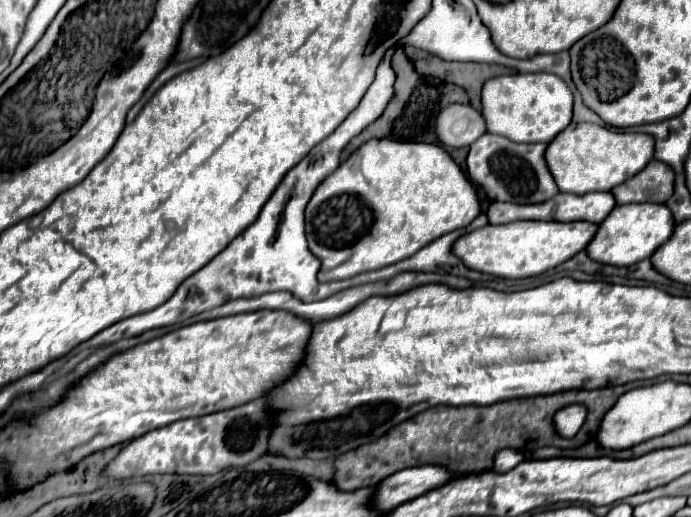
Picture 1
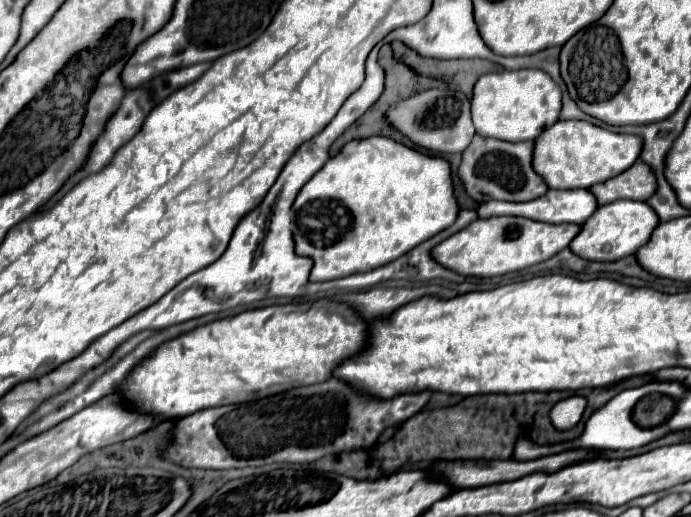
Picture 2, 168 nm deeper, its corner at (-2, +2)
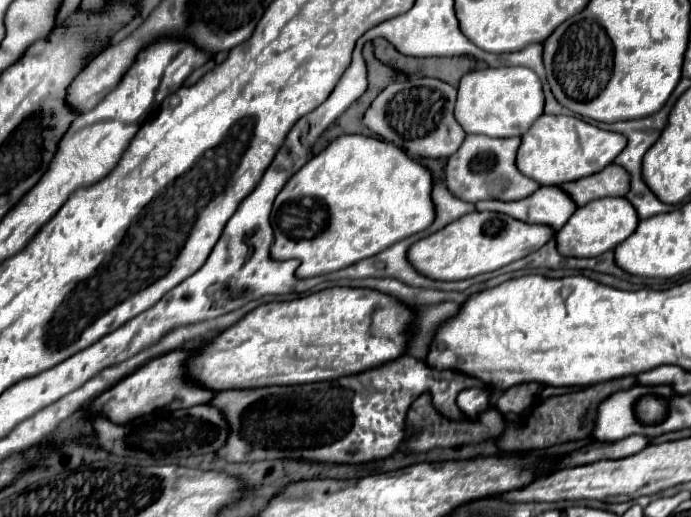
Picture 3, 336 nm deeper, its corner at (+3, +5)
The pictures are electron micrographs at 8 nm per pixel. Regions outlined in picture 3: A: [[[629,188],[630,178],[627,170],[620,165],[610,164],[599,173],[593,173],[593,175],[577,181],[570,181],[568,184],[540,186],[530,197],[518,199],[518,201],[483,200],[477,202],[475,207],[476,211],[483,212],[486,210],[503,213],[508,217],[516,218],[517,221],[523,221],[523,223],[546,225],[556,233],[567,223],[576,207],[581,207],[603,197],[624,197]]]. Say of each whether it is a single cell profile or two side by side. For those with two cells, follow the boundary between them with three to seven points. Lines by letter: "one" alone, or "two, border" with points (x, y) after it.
A: two, border (556, 186), (563, 190), (576, 206)

